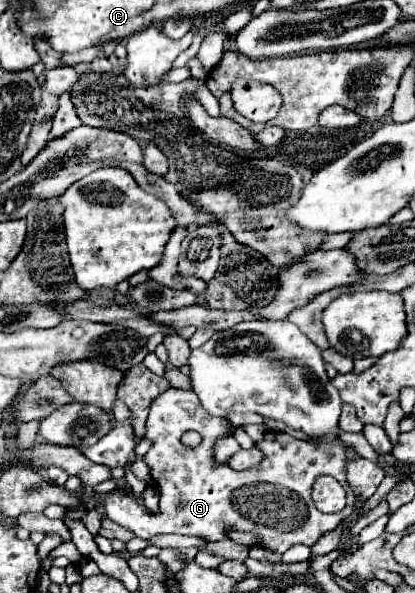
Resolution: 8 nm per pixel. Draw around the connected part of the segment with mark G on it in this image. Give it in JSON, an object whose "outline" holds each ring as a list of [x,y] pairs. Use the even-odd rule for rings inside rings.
{"outline":[[[170,387],[158,395],[152,401],[146,419],[144,439],[152,441],[152,447],[144,455],[144,461],[150,467],[154,485],[160,493],[160,513],[148,513],[135,496],[115,490],[104,499],[106,517],[142,539],[162,533],[178,533],[206,541],[222,541],[230,537],[230,531],[238,531],[256,535],[258,545],[264,549],[284,553],[292,545],[314,545],[320,535],[336,529],[342,519],[352,515],[354,494],[346,483],[344,451],[340,445],[314,445],[288,433],[268,431],[266,437],[256,443],[264,453],[262,463],[248,471],[234,471],[214,459],[214,445],[228,435],[228,427],[230,421],[210,417],[190,389],[184,391]],[[190,429],[202,435],[198,447],[186,447],[180,443],[180,435]],[[320,475],[336,477],[345,489],[346,507],[340,513],[328,515],[314,507],[310,491],[314,479]]]}

